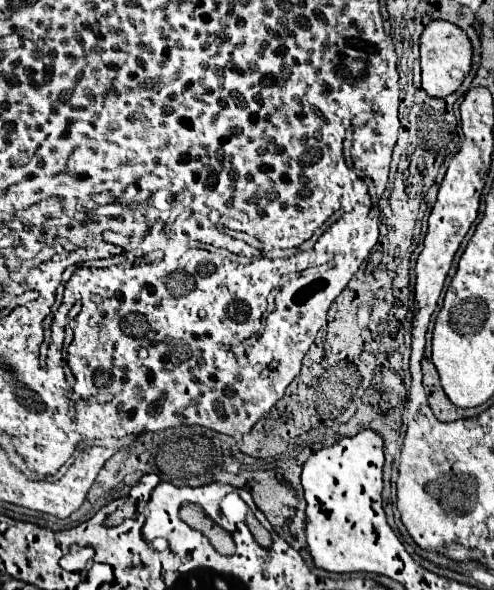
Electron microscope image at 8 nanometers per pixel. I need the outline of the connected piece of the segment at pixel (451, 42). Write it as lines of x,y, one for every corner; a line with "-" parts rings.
447,20
431,22
421,34
421,74
423,88
433,98
445,98
453,94
465,80
471,70
473,60
473,42
469,36
455,24

